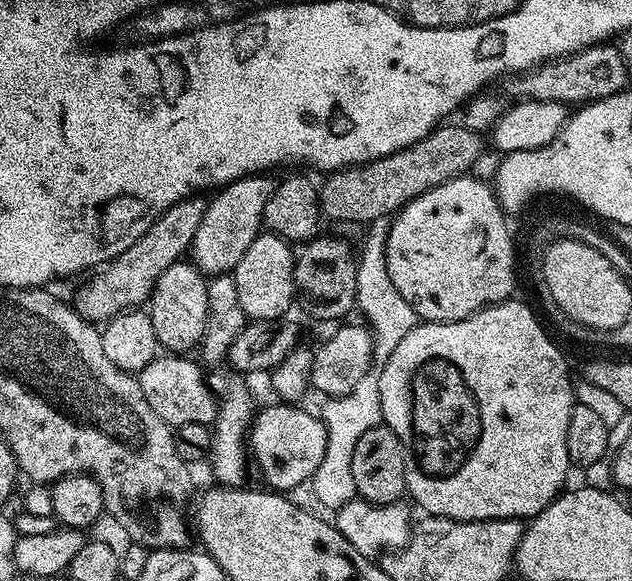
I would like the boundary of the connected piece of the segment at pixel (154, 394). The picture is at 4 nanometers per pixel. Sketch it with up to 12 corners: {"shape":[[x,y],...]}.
{"shape":[[159,355],[136,374],[167,425],[213,426],[219,398],[186,355]]}

